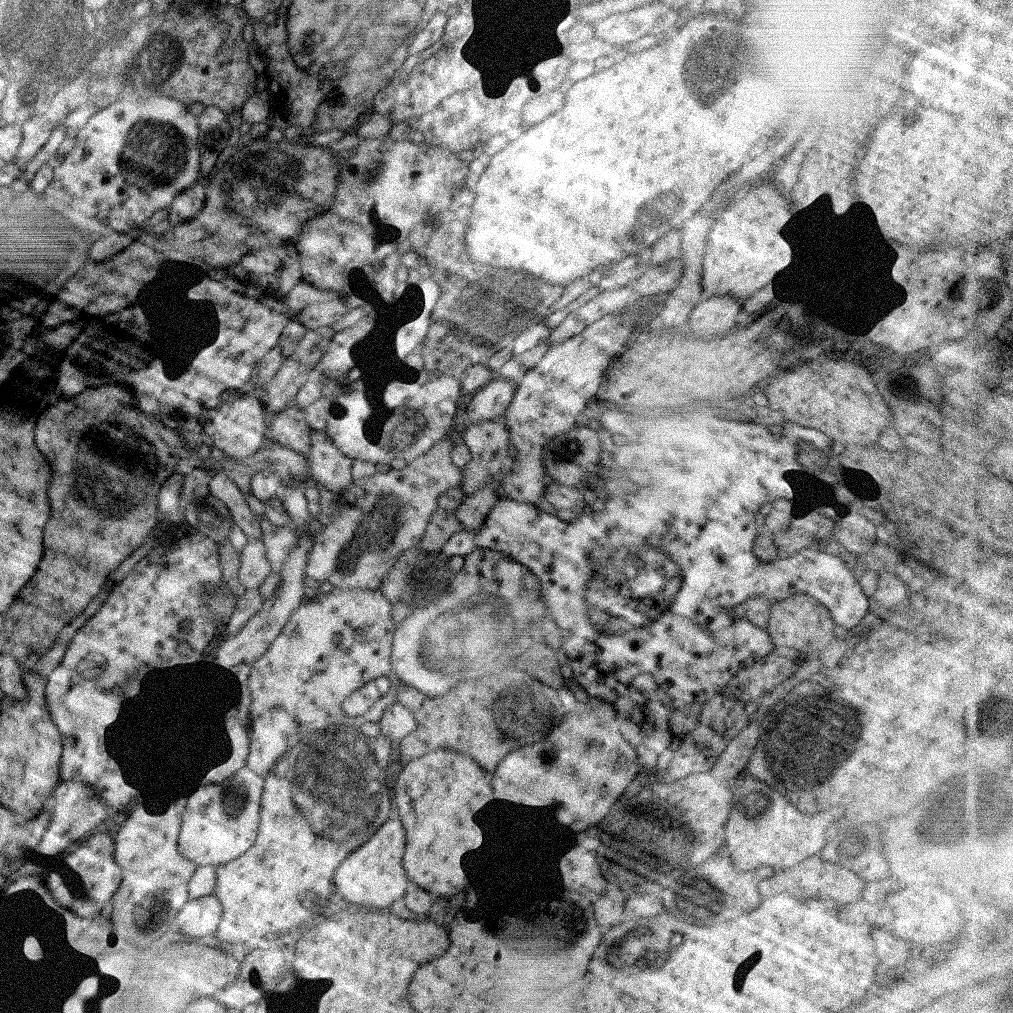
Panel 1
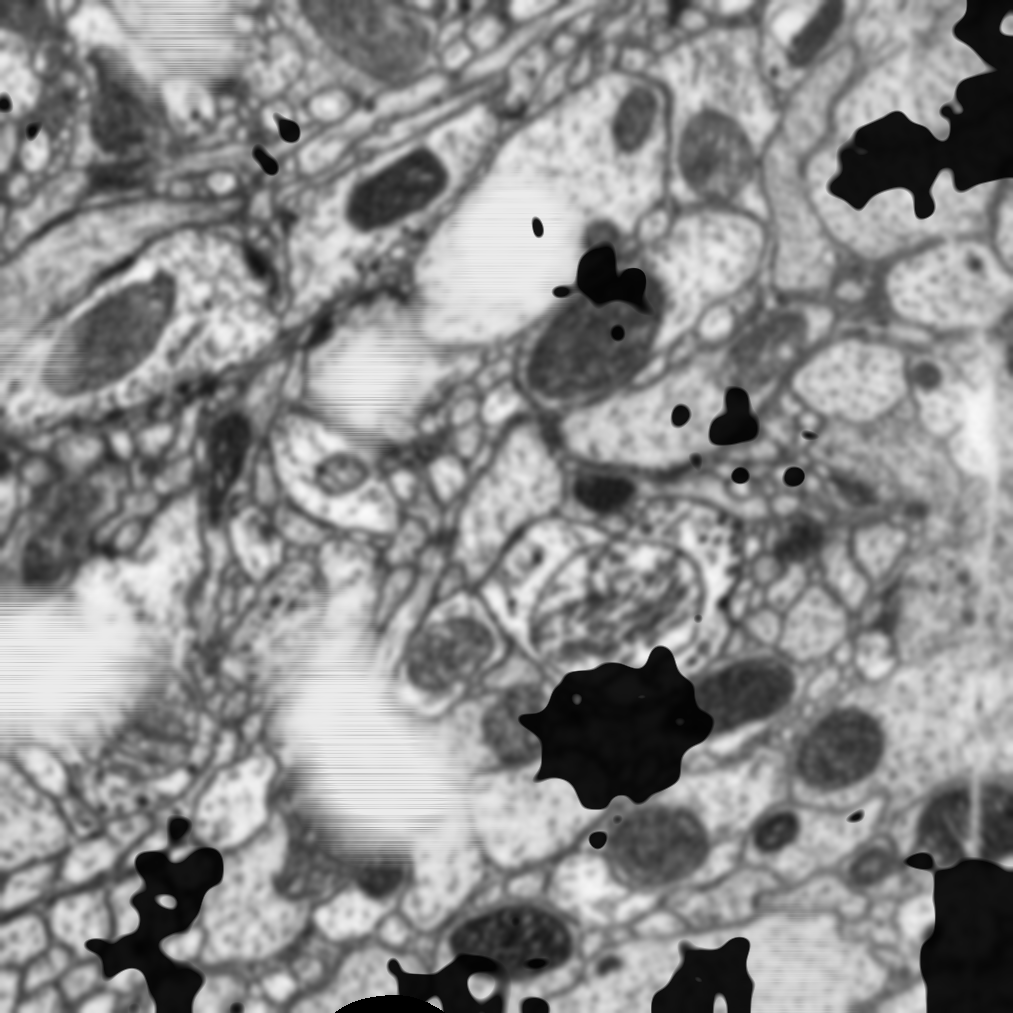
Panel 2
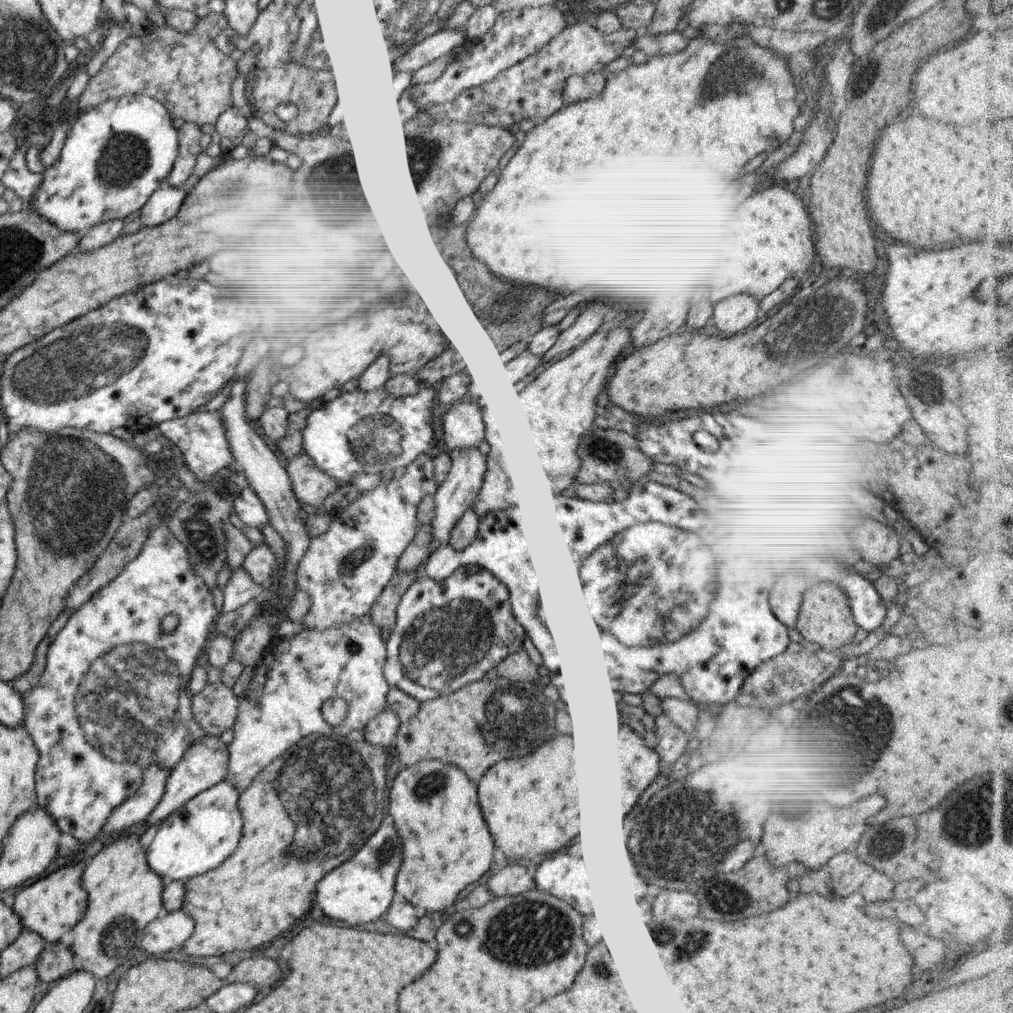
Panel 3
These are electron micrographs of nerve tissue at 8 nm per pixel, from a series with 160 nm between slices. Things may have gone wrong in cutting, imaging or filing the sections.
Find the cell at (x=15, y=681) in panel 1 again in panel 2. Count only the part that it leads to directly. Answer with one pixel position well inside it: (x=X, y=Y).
(x=47, y=772)

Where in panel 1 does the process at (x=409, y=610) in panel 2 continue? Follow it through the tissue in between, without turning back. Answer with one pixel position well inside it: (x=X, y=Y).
(x=489, y=441)

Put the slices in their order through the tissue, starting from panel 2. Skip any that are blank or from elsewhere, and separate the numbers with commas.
2, 3, 1

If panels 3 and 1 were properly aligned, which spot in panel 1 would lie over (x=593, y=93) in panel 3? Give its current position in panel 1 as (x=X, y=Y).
(x=562, y=103)

